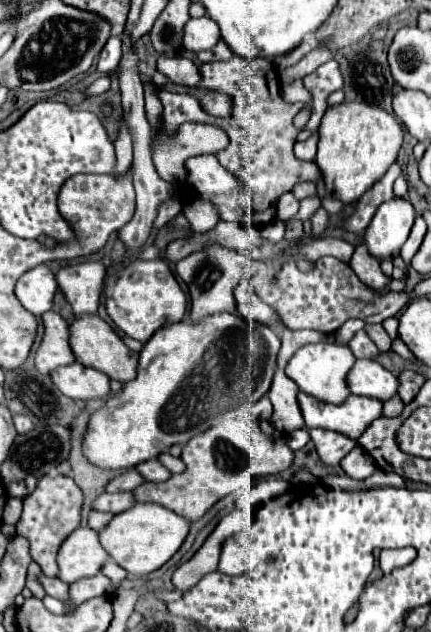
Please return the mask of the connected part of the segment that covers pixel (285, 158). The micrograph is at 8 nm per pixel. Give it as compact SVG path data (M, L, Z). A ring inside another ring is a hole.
M234 56L226 62L206 62L200 66L202 70L202 84L198 88L212 88L220 90L228 96L232 96L234 110L230 118L214 118L202 110L198 100L190 94L176 94L168 90L158 90L160 102L164 106L164 124L170 132L178 128L182 122L196 122L196 124L214 124L222 128L230 144L216 154L220 164L232 172L236 178L244 182L244 190L238 196L204 196L210 198L220 214L222 220L236 220L236 206L248 206L250 210L260 210L270 206L272 212L276 212L276 202L282 194L290 192L294 184L302 180L316 182L320 178L320 170L314 162L304 162L294 156L294 142L298 136L298 130L292 124L292 118L298 114L298 110L304 104L280 104L280 94L276 90L274 82L274 68L268 60L242 60L240 56Z

